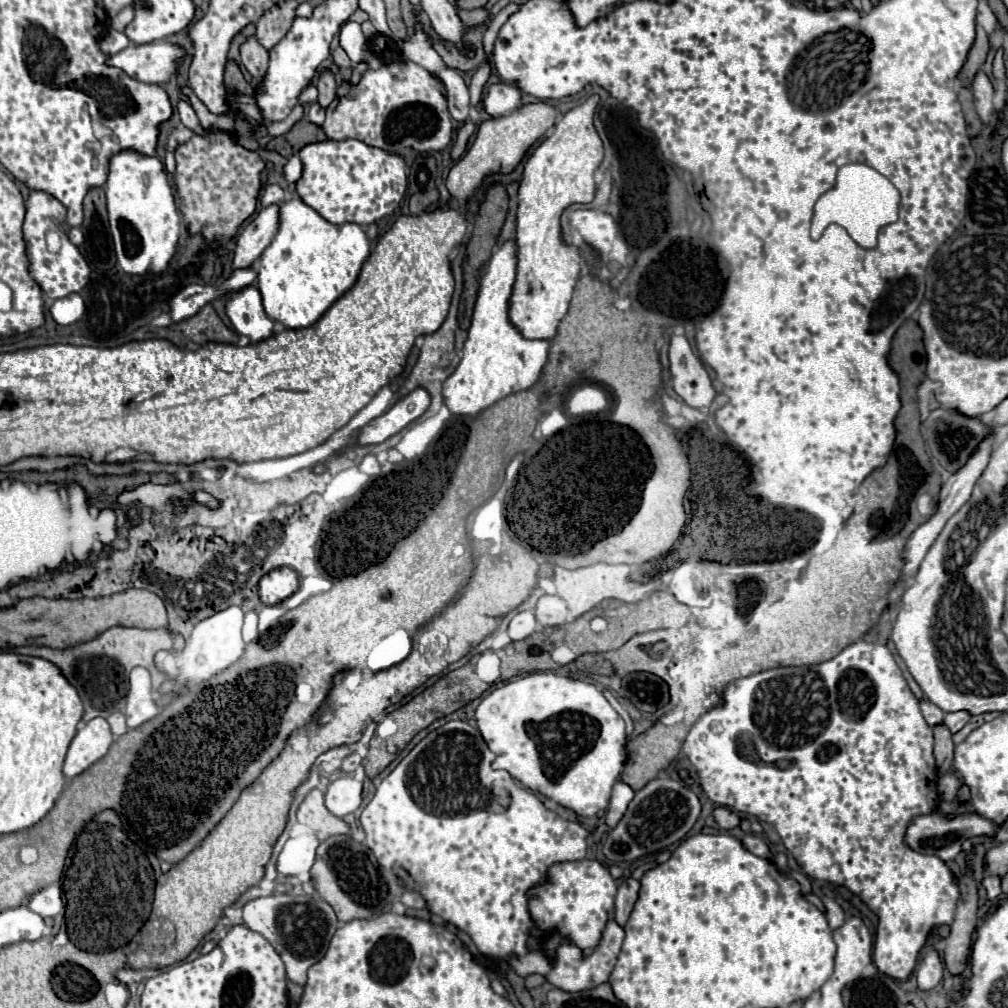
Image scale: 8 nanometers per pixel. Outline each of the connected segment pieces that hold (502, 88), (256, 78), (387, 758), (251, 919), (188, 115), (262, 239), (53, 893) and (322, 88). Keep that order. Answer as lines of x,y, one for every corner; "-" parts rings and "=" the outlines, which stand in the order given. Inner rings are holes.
498,82
488,88
488,94
482,100
484,110
490,116
504,116
522,104
522,90
510,82
=
252,36
240,46
240,54
242,54
242,64
252,74
252,82
260,82
268,68
268,50
256,40
256,36
=
374,736
370,740
370,750
368,750
366,758
362,760
362,766
364,766
364,772
368,778
378,776
394,760
394,756
386,752
386,744
388,744
388,740
380,740
378,736
=
280,892
246,902
242,906
242,918
248,928
260,932
274,946
274,950
286,964
288,980
292,980
294,984
306,984
306,972
310,964
318,962
324,956
328,942
338,928
338,918
330,904
326,904
324,900
=
180,100
180,102
178,102
178,114
180,114
182,124
184,124
186,128
190,128
194,134
200,134
200,136
204,136
204,134
206,134
206,130
200,126
200,120
198,120
196,112
194,112
194,110
192,110
192,106
190,106
190,104
186,104
184,100
=
270,204
262,208
254,220
246,224
246,228
238,236
238,246
236,246
236,256
232,268
248,268
260,254
266,250
266,246
272,242
272,238
278,232
280,224
280,214
278,214
278,204
=
50,884
44,886
42,890
34,892
26,904
32,912
40,916
56,916
64,914
64,900
62,900
62,884
=
324,68
318,76
318,102
322,104
322,108
326,108
332,100
334,100
334,88
336,88
336,80
330,68

